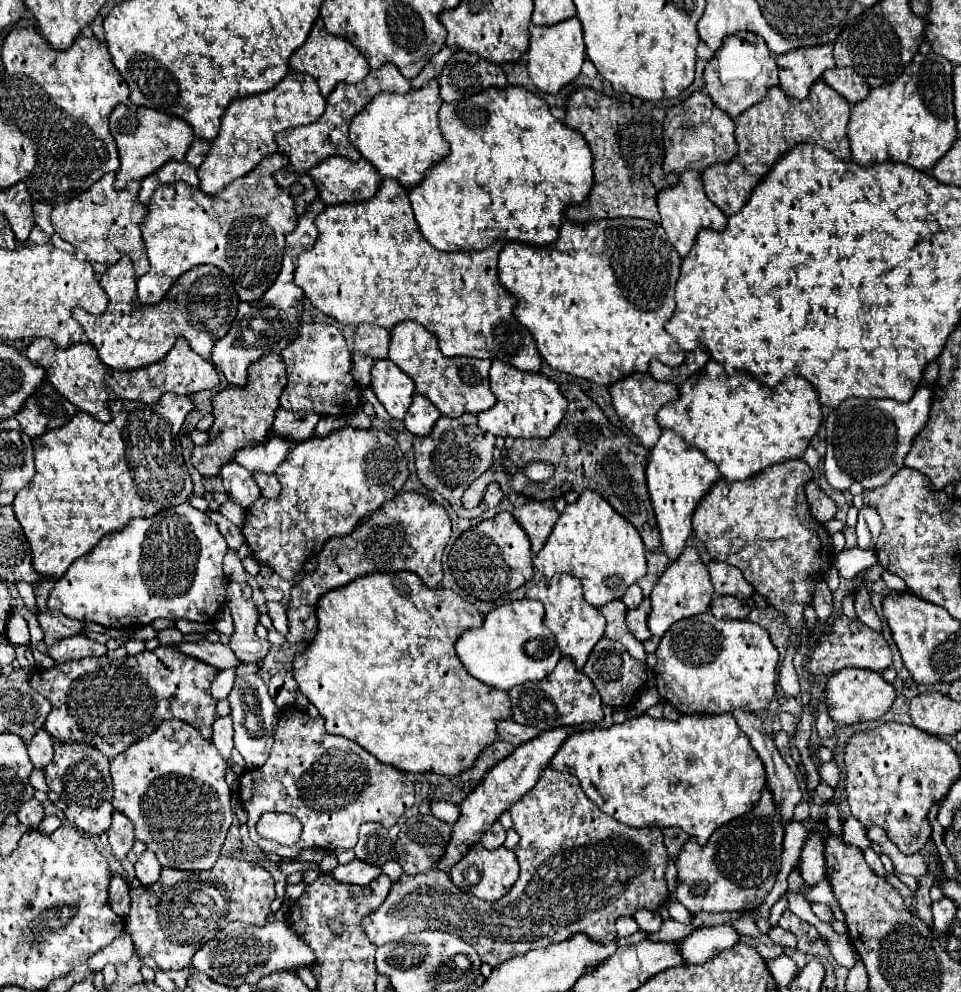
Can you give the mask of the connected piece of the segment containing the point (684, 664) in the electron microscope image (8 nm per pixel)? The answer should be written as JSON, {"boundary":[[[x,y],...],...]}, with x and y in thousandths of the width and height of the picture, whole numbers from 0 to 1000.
{"boundary":[[[734,616],[717,624],[709,624],[696,632],[684,652],[684,670],[680,672],[686,701],[698,709],[709,721],[744,721],[773,715],[777,719],[794,717],[806,699],[811,660],[800,638],[792,630],[777,624],[746,624]]]}

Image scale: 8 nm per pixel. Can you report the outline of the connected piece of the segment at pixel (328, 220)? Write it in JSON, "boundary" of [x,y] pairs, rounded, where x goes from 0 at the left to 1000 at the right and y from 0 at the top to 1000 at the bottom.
{"boundary":[[[401,178],[390,199],[380,205],[353,205],[338,209],[328,219],[332,239],[326,251],[313,253],[309,259],[307,285],[317,293],[317,299],[334,316],[349,320],[357,328],[388,326],[401,332],[409,332],[413,326],[428,322],[442,328],[455,342],[461,358],[488,358],[498,362],[521,362],[544,374],[561,374],[563,358],[559,356],[553,336],[534,320],[536,301],[519,287],[517,261],[525,249],[523,241],[517,241],[503,253],[476,253],[461,255],[448,249],[438,237],[424,191],[411,180]]]}

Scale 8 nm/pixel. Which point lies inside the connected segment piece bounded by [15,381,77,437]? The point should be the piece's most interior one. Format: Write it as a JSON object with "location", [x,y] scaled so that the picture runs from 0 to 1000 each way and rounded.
{"location":[47,412]}

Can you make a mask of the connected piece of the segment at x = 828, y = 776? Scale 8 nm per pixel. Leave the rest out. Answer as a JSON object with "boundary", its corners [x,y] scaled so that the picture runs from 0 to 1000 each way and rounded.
{"boundary":[[[865,767],[865,769],[856,769],[850,773],[850,779],[852,779],[852,785],[861,791],[865,791],[867,795],[873,793],[873,779],[871,779],[871,771]]]}

